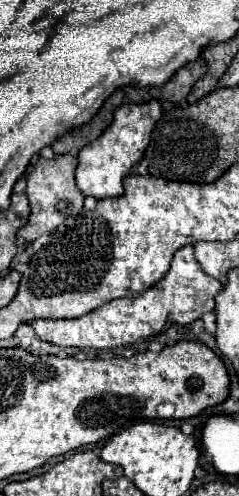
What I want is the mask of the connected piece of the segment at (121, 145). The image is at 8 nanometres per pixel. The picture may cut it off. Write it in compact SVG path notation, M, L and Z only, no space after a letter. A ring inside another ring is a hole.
M151 99L147 103L123 103L115 111L113 123L101 133L101 137L79 151L79 165L75 171L79 189L85 195L97 199L123 195L123 179L129 175L131 167L143 159L143 153L149 147L151 131L155 129L159 117L161 117L161 103L157 99Z

